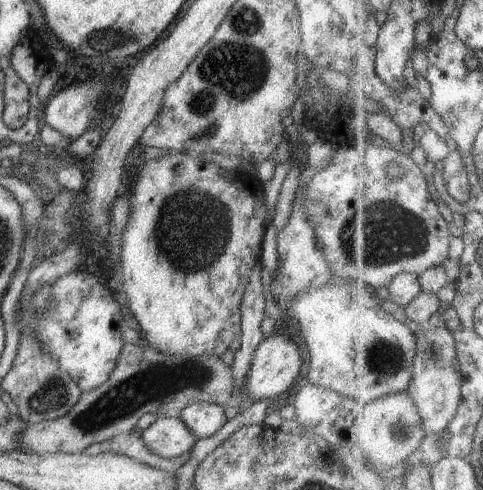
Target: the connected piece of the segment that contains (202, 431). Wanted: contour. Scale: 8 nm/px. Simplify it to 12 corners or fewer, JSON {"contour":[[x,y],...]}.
{"contour":[[197,402],[176,416],[195,438],[226,422],[225,408]]}

